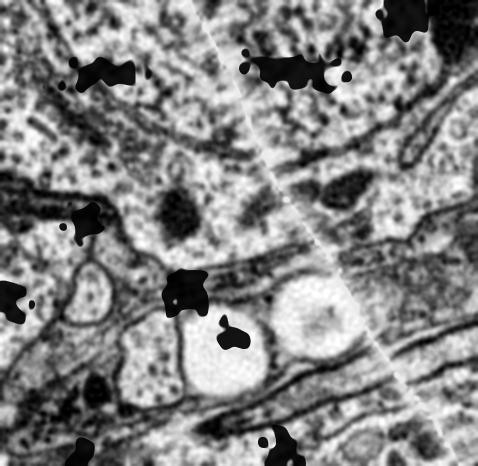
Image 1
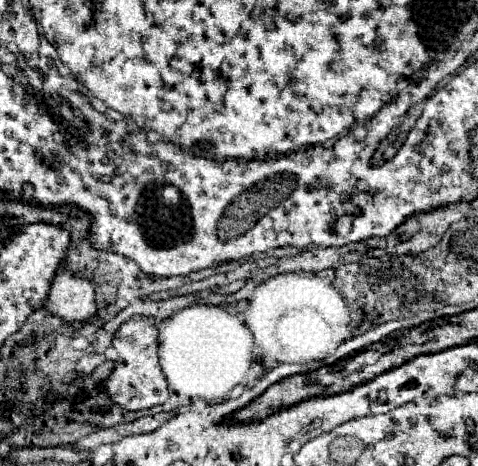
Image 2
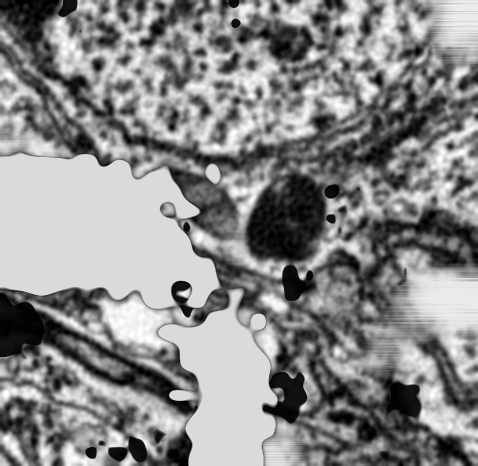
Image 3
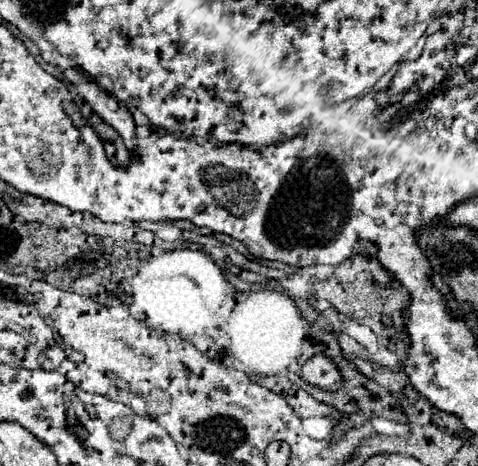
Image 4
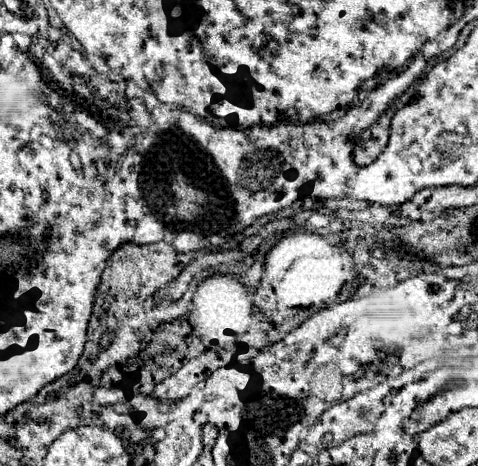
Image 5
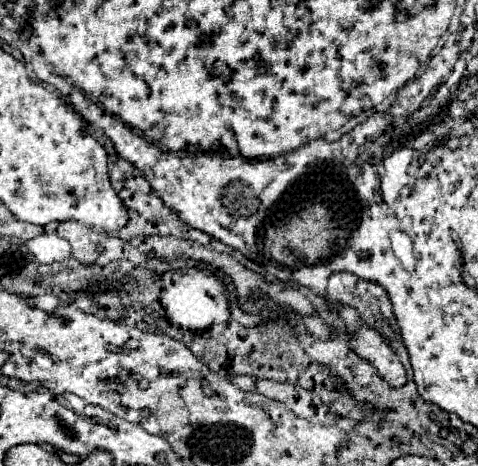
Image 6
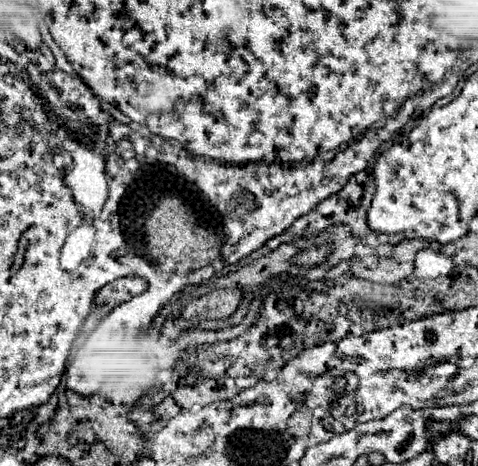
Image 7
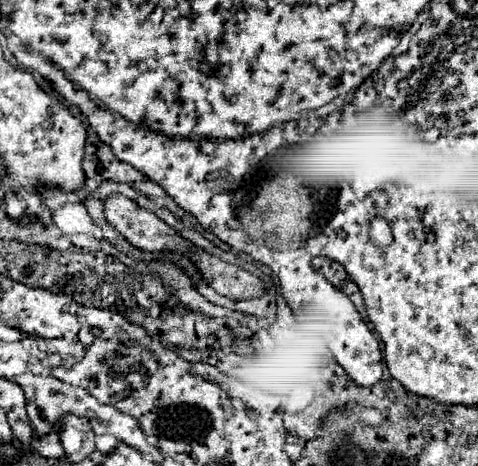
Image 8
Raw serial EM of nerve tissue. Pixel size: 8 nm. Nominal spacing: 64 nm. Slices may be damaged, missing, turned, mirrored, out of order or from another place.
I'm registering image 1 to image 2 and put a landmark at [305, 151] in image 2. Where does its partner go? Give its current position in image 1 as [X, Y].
[324, 159]

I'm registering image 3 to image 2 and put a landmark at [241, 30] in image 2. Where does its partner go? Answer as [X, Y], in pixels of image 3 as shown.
[224, 29]

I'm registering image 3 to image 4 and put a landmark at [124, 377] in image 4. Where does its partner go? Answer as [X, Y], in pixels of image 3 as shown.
[95, 387]

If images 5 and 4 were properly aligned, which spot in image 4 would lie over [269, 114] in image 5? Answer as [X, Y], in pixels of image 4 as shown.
[226, 132]

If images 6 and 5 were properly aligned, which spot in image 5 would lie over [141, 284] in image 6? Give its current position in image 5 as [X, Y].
[355, 250]

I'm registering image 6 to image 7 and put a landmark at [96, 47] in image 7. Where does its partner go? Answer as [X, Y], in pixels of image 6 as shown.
[395, 47]

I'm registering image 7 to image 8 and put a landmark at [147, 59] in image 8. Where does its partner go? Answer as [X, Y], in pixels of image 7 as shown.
[316, 86]

